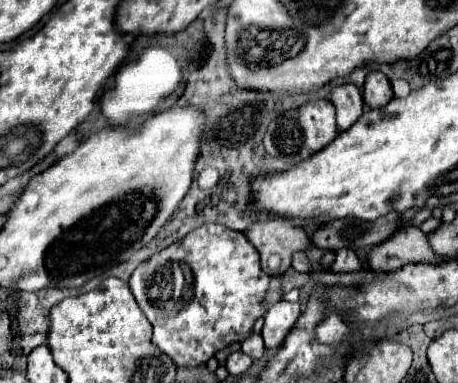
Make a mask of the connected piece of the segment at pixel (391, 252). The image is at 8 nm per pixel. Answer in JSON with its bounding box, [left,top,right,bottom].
[368,227,442,273]

